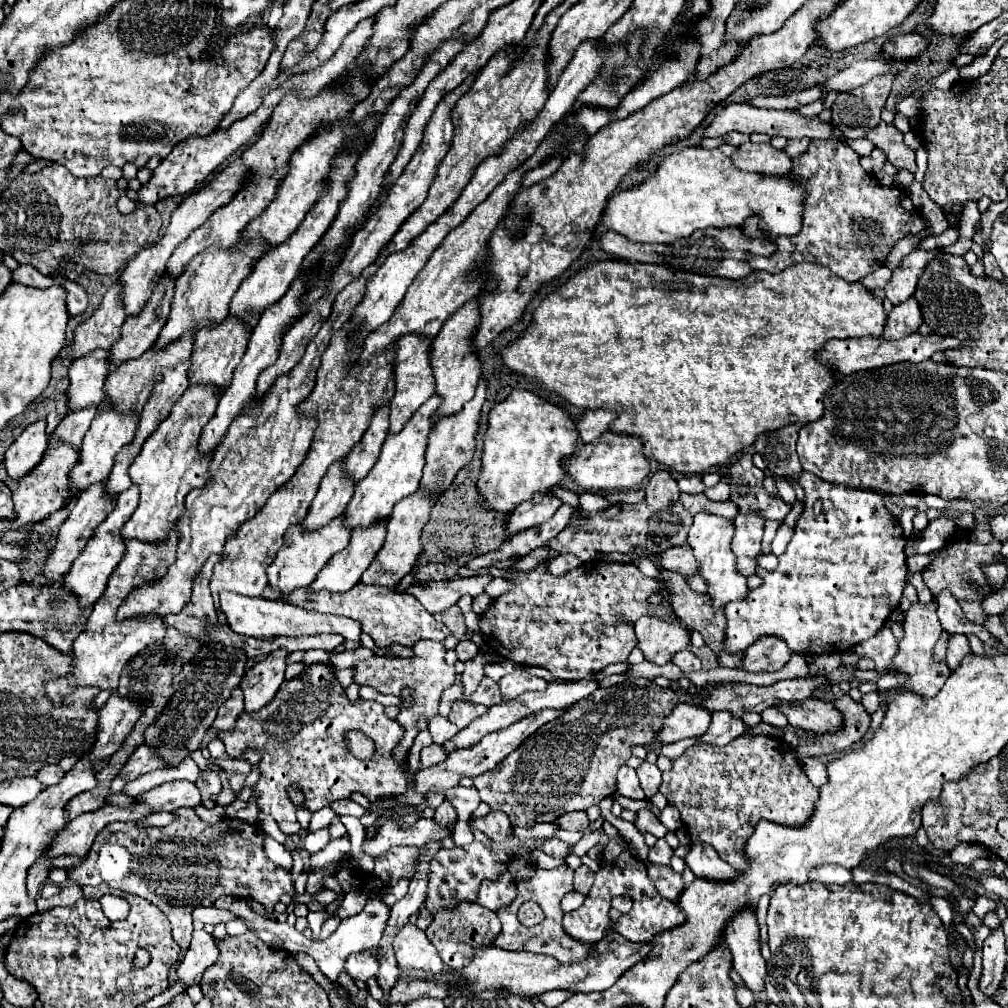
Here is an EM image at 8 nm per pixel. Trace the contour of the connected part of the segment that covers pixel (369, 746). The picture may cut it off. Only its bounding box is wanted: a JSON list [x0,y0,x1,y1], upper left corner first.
[345,730,375,760]

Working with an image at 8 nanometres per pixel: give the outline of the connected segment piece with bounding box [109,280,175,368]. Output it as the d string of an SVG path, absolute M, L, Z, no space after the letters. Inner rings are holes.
M161 280L161 284L157 284L157 288L153 290L145 312L141 312L137 320L125 320L125 324L121 326L119 340L115 340L115 344L109 348L111 368L117 368L127 360L141 358L151 348L153 340L157 340L169 316L173 288L175 280Z

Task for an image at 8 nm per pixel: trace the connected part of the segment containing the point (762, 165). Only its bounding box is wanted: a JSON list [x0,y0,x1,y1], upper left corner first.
[731,142,791,176]

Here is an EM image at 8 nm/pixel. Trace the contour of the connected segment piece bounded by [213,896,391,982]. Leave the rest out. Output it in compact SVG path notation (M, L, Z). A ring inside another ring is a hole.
M219 896L219 898L213 902L213 906L215 906L215 908L221 908L221 910L231 912L231 914L235 914L237 918L243 918L243 920L245 920L245 924L247 924L251 930L255 930L255 932L265 930L265 932L275 934L275 936L283 942L283 948L285 948L285 950L289 950L291 954L295 954L295 952L305 952L305 954L313 956L313 958L315 958L315 962L317 962L317 966L319 966L319 970L321 970L327 978L331 978L333 982L337 982L339 972L343 970L345 958L347 958L349 954L361 952L361 950L365 950L365 948L375 948L375 946L379 946L379 940L381 940L381 936L383 936L383 930L385 930L385 924L387 924L389 912L391 912L391 908L389 908L387 904L383 904L379 898L375 898L375 900L367 900L365 908L363 908L357 916L345 918L345 920L339 924L339 928L337 928L337 930L335 930L335 932L333 932L327 940L313 942L313 940L305 938L301 932L297 932L295 928L291 928L289 924L279 924L279 922L275 922L275 920L267 918L267 916L257 914L257 912L255 912L255 910L247 904L247 900L243 900L243 898Z

